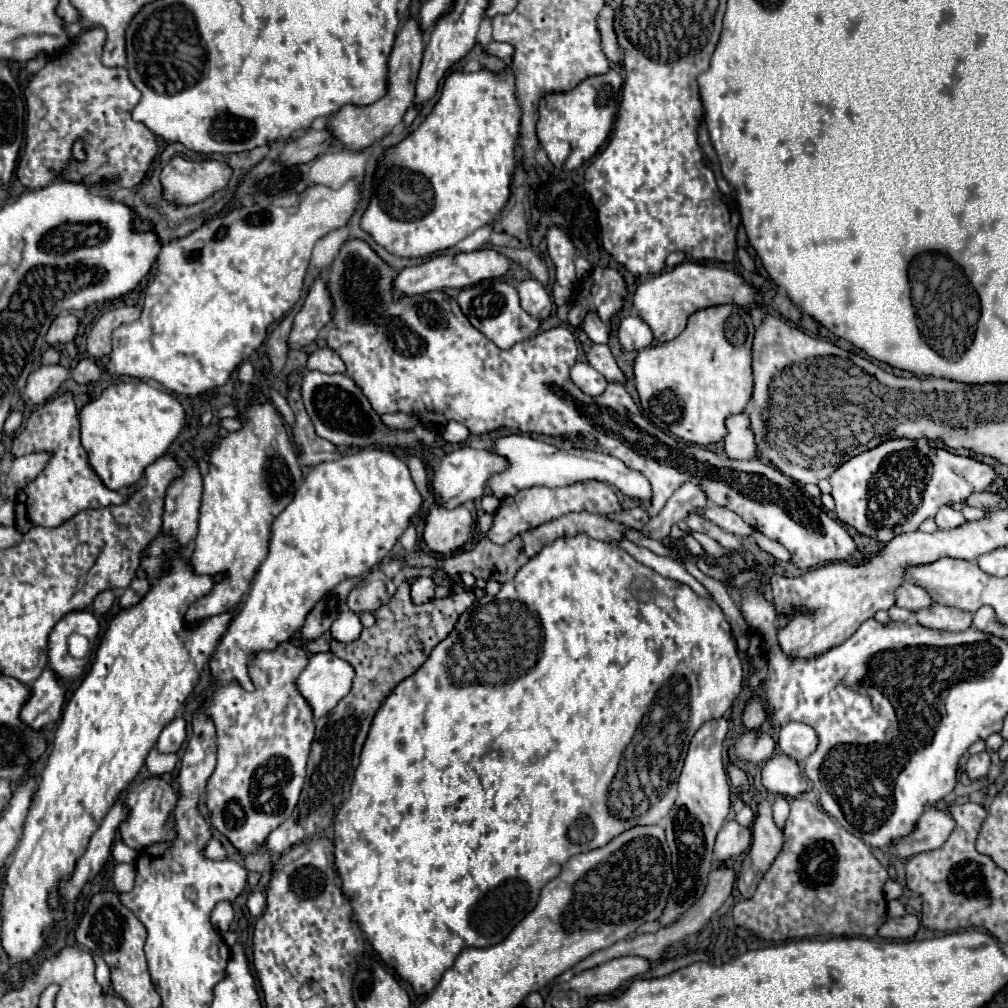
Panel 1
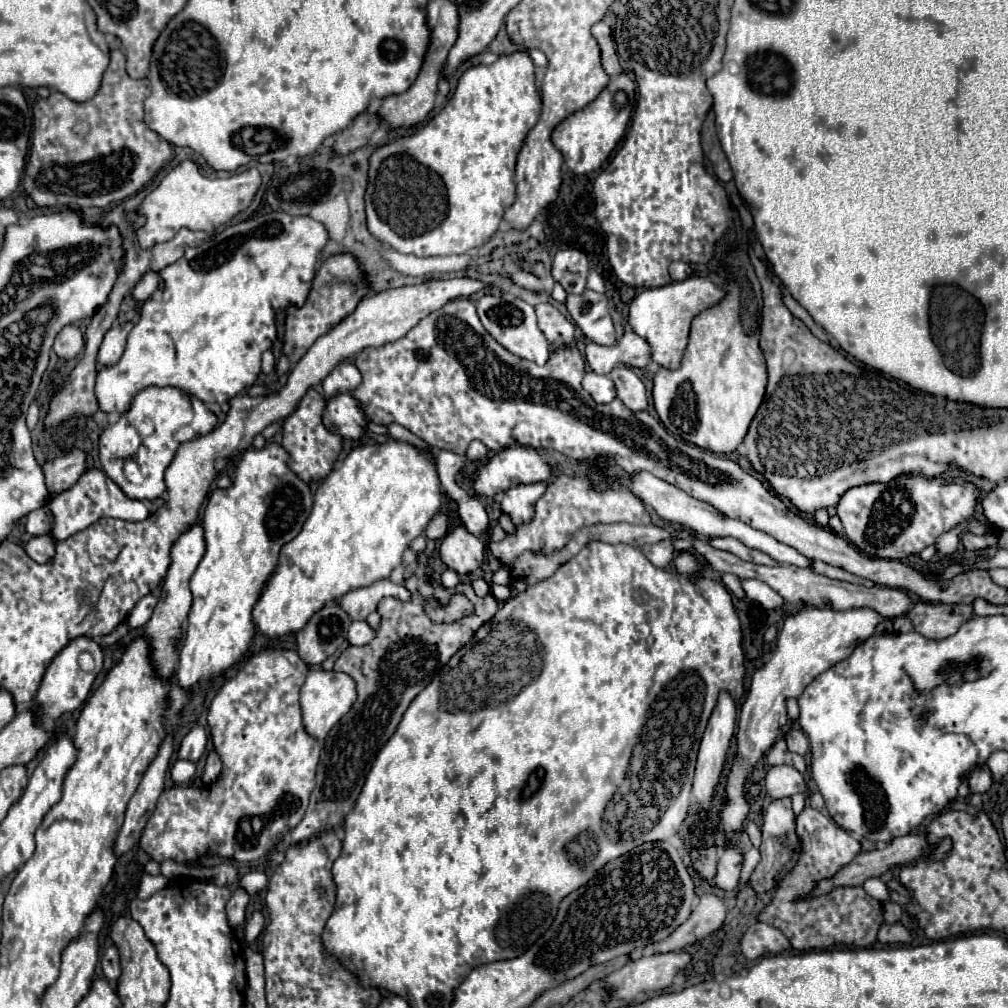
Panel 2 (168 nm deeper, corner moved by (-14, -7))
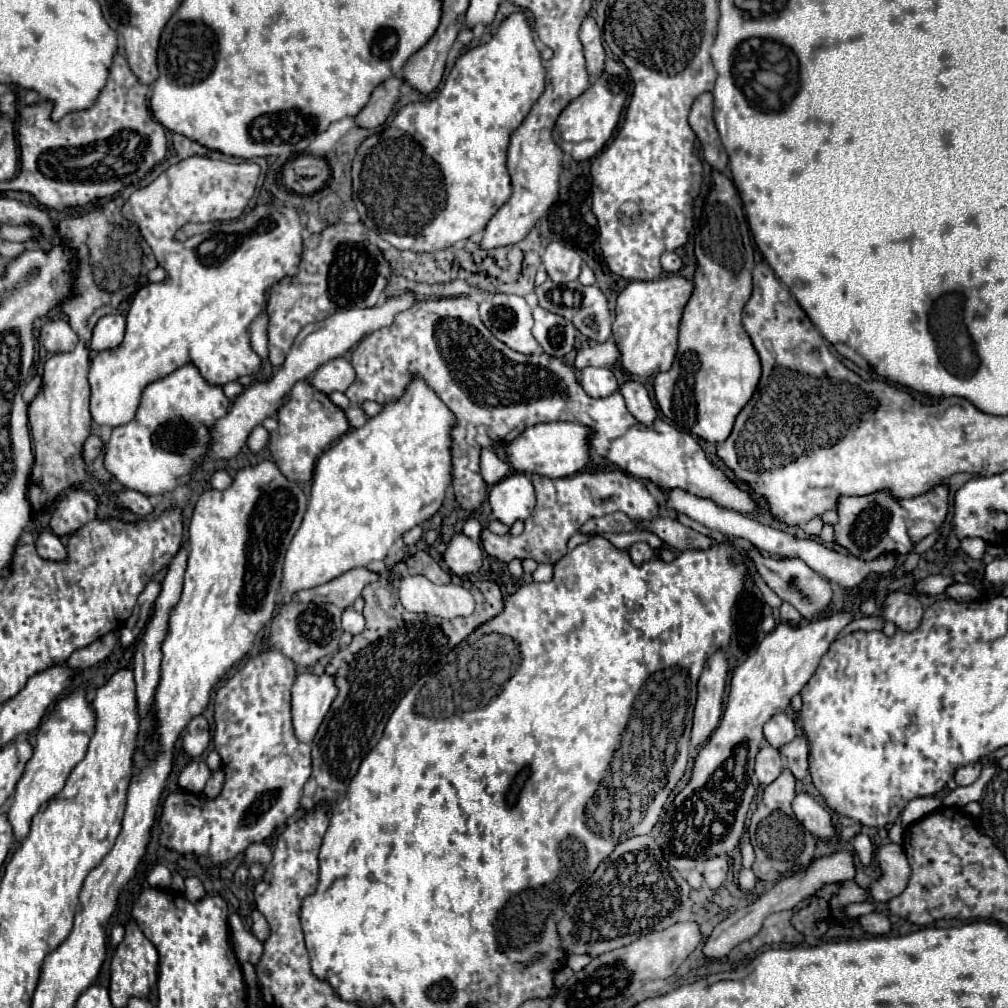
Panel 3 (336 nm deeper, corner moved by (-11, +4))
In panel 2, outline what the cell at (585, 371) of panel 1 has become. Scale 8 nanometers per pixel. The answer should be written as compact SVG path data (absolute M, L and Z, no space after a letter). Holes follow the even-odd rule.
M587 371L583 379L583 389L591 393L597 403L611 403L617 397L613 381L607 375L597 375L595 371Z

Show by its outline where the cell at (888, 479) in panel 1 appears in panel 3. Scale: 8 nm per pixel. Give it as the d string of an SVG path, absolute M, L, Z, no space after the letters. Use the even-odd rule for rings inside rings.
M876 492L862 498L844 496L844 500L838 504L838 516L840 520L834 526L834 542L860 560L874 560L882 554L904 556L914 548L906 534L906 510L888 492Z

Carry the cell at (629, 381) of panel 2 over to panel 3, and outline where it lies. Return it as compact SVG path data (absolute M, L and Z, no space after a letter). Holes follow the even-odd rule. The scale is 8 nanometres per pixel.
M626 382L622 386L622 396L626 400L626 406L630 414L644 426L652 426L654 420L658 418L656 408L648 396L648 390L640 382Z

